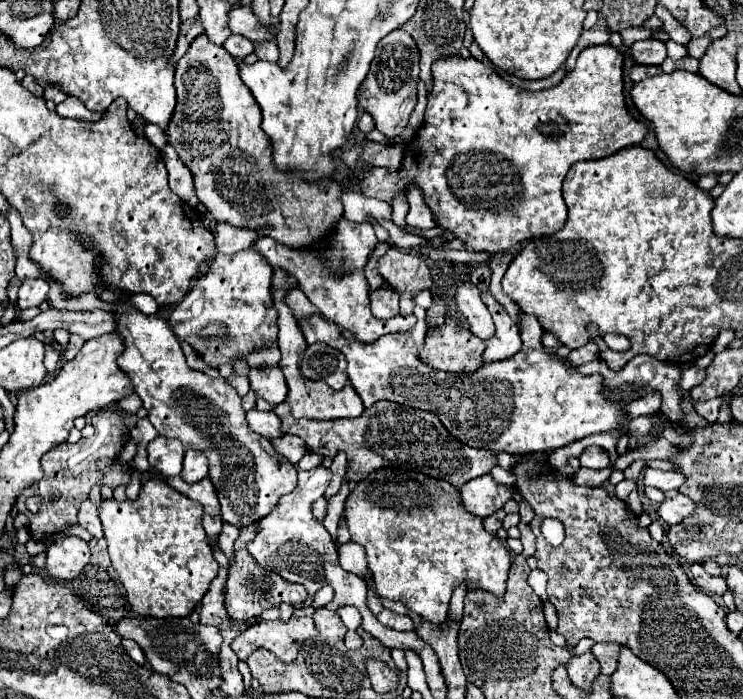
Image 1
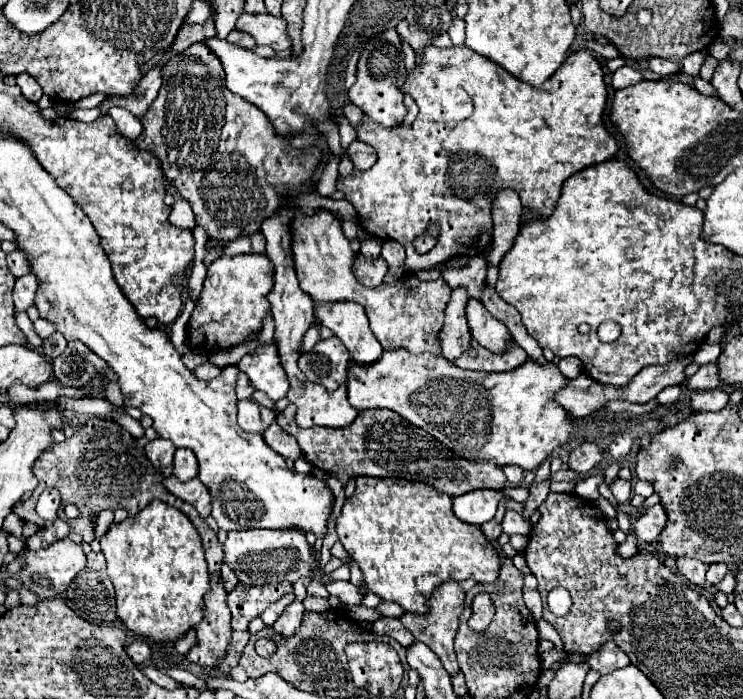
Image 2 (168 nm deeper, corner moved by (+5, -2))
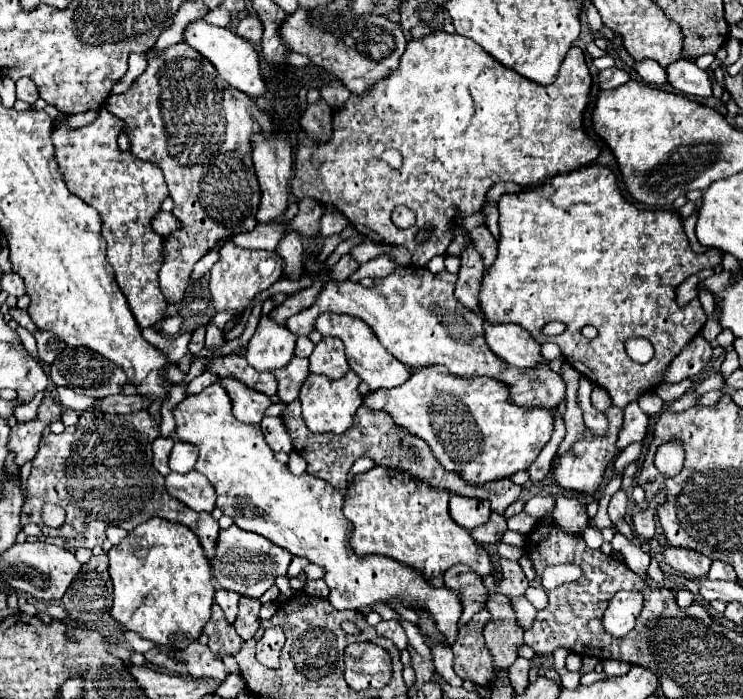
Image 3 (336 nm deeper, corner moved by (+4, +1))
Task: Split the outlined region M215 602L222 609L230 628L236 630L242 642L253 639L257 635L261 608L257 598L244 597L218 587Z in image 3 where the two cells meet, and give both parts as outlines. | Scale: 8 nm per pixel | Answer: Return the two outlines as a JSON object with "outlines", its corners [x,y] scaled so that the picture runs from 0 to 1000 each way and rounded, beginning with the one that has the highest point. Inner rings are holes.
{"outlines":[[[[295,840],[289,850],[289,861],[299,871],[301,884],[304,890],[308,891],[310,898],[312,898],[314,891],[318,890],[323,854],[324,851],[319,851],[319,848],[308,847]]],[[[323,854],[320,880],[311,900],[318,901],[326,918],[341,914],[346,908],[350,893],[350,870],[351,863],[346,856]]]]}

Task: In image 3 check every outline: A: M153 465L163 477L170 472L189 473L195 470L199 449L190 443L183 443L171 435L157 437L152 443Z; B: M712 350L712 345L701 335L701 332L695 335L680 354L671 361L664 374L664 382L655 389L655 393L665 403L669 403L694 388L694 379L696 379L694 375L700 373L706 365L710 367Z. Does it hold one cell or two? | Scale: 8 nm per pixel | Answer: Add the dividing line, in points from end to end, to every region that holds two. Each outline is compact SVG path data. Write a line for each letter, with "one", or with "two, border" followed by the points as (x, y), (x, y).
A: two, border (176, 439), (168, 458), (168, 466), (171, 471)
B: two, border (693, 379), (688, 377), (675, 383), (664, 382)

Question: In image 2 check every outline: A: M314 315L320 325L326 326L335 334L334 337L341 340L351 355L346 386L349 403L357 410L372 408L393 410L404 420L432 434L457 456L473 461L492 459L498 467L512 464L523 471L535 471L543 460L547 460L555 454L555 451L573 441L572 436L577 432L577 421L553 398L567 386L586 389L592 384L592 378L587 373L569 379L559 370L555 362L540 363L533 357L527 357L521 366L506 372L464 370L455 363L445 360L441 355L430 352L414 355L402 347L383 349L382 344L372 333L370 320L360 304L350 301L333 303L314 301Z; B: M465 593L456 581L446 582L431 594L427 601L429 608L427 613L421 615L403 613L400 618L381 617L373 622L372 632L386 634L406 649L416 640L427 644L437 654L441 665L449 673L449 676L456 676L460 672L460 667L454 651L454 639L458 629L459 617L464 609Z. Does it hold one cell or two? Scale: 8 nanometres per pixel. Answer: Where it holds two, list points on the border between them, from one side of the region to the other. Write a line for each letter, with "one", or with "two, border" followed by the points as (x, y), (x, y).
A: two, border (383, 349), (374, 362), (351, 362)
B: two, border (400, 618), (404, 627), (415, 640)

